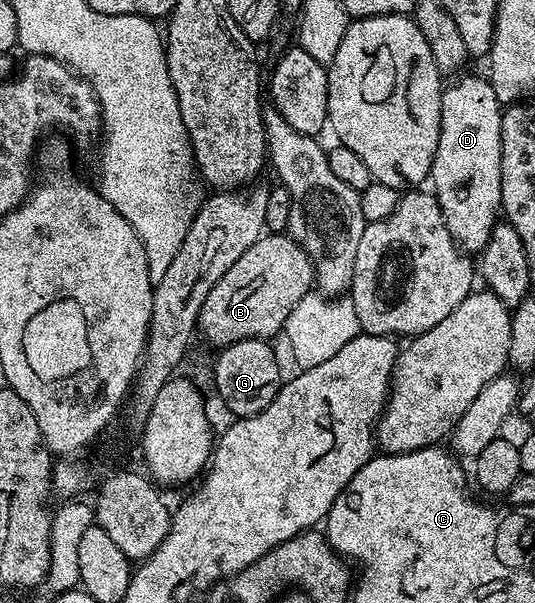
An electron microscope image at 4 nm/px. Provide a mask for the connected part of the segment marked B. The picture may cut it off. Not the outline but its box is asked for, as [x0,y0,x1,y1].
[197,233,315,349]

